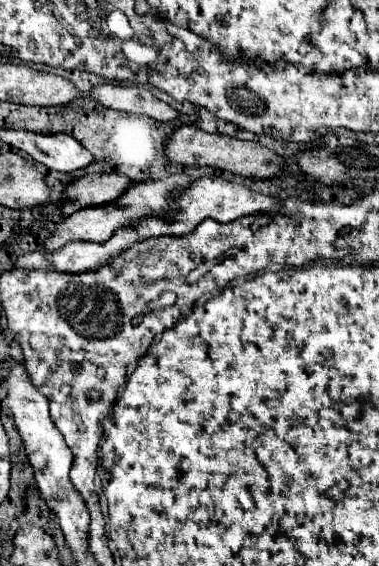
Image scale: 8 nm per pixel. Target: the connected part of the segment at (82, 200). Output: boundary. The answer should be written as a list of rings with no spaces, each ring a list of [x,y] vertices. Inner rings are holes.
[[[103,173],[103,175],[85,175],[73,181],[65,189],[63,201],[63,215],[73,215],[85,207],[99,207],[119,199],[133,181],[127,175],[117,173]]]

